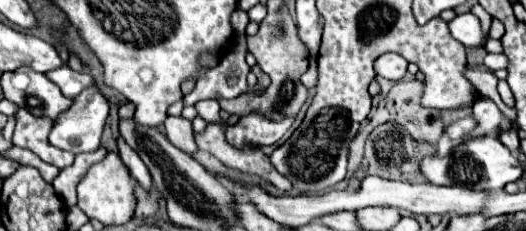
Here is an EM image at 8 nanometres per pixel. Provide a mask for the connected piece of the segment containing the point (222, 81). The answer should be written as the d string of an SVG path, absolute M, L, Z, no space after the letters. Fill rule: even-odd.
M245 34L236 38L236 44L222 56L220 64L212 70L208 70L200 82L196 82L196 88L184 96L184 106L192 106L206 98L234 98L246 92L262 90L262 86L248 88L246 76L250 72L250 66L246 64Z

